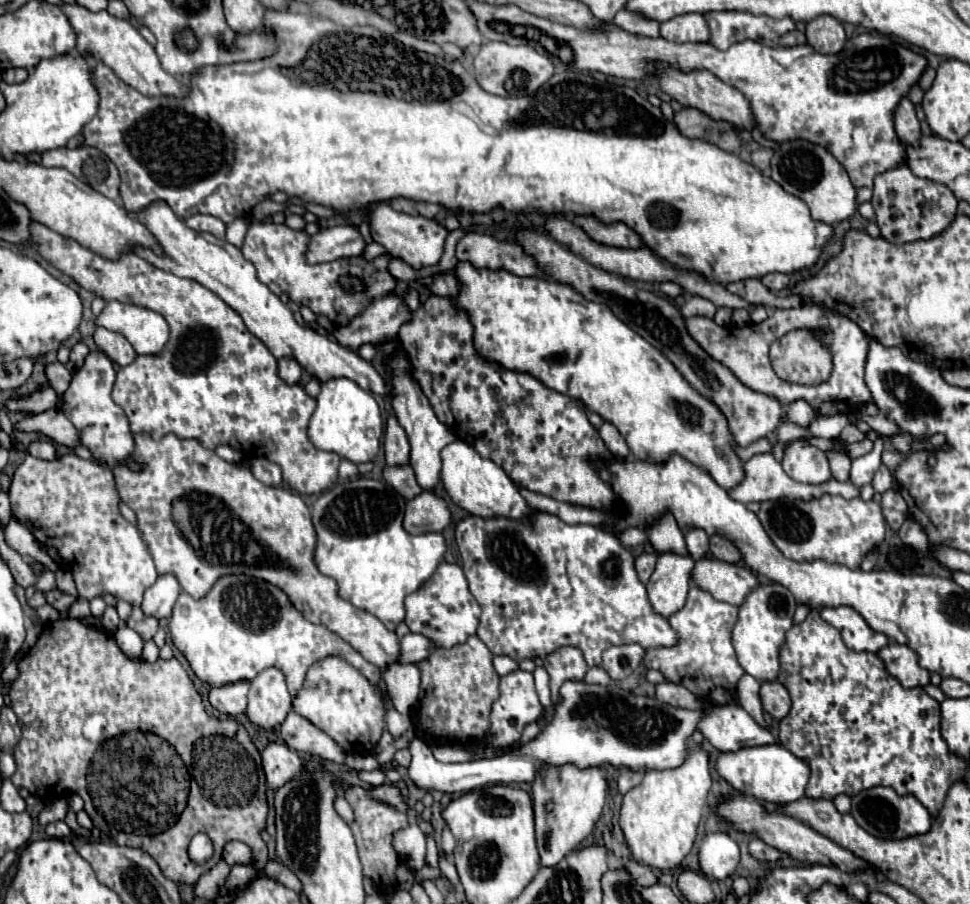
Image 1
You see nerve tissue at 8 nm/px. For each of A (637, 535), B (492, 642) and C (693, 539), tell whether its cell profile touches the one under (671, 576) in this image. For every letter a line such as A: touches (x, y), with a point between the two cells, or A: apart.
A: apart
B: touches (651, 604)
C: touches (691, 556)

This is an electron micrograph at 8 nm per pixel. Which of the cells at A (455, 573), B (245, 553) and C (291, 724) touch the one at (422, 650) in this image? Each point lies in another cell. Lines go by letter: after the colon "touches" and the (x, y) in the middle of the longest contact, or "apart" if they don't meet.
A: touches (426, 636)
B: touches (399, 650)
C: apart

